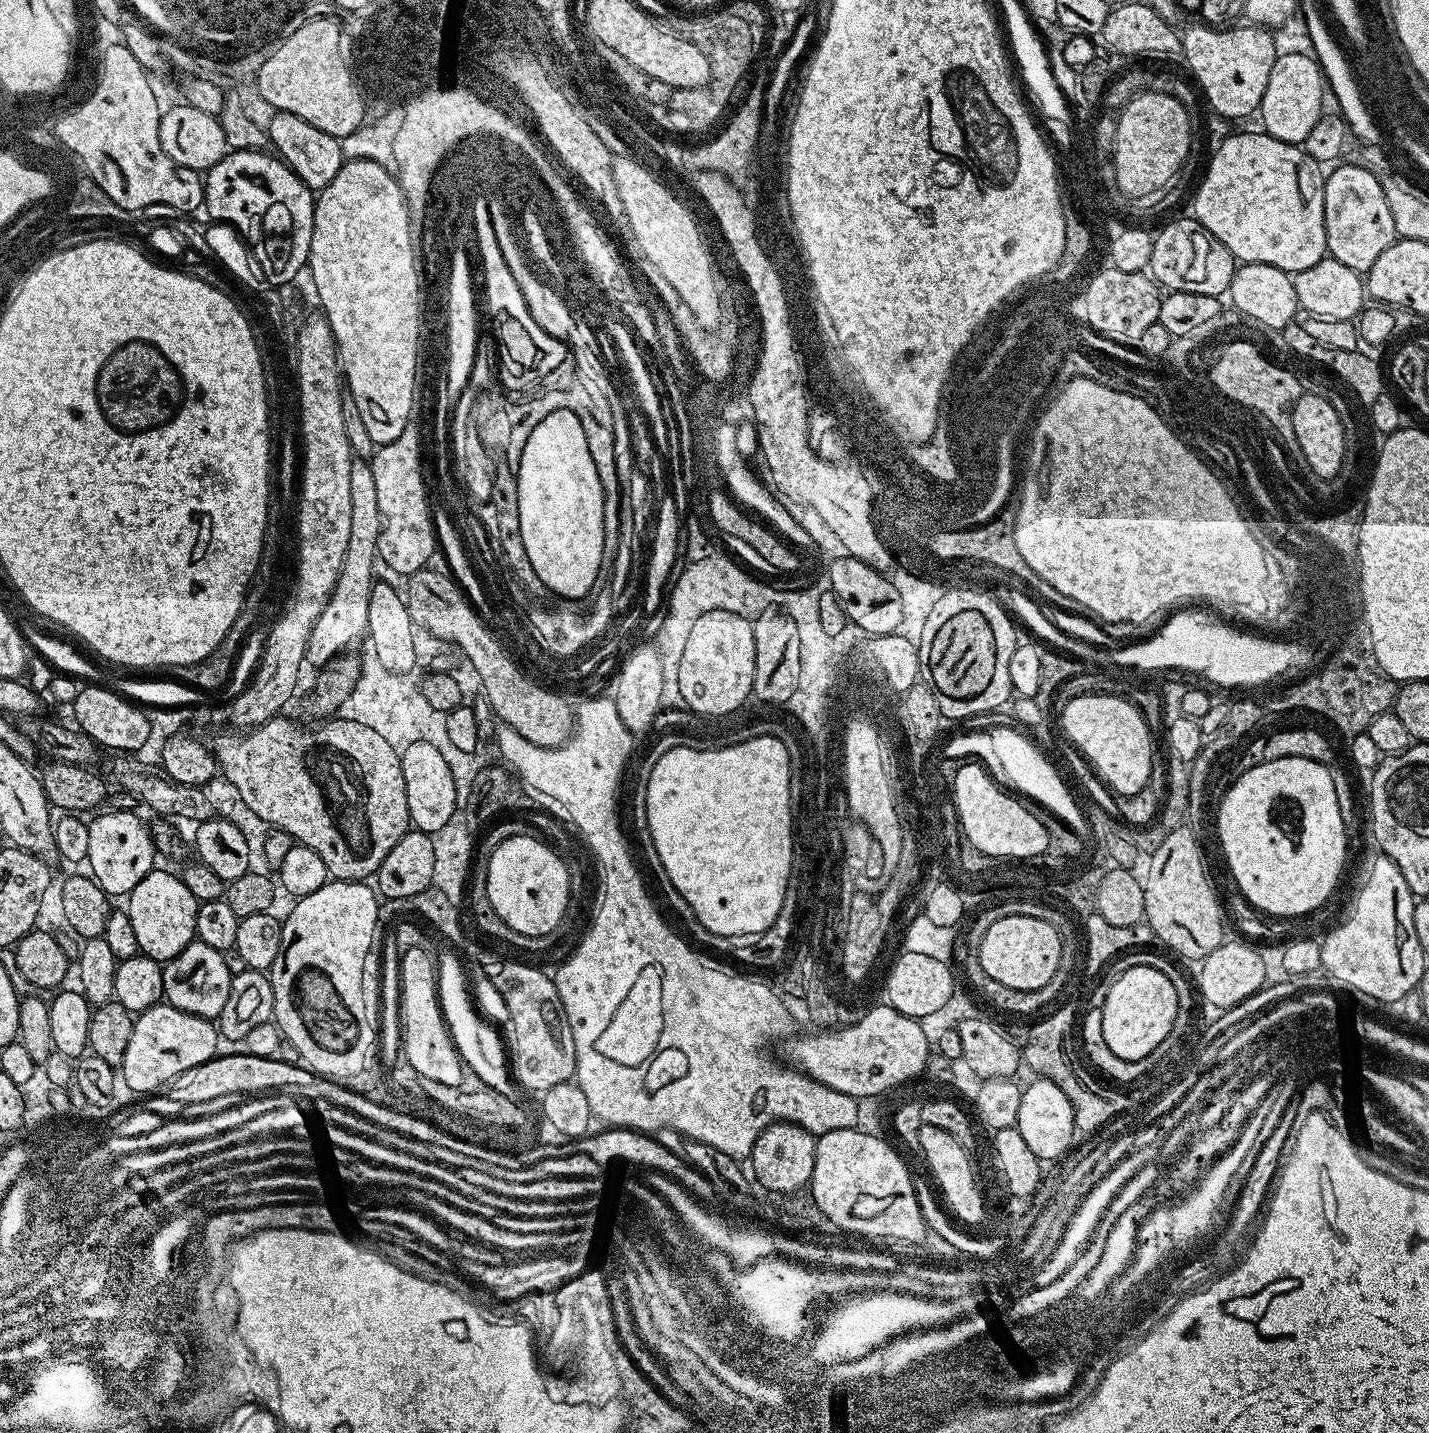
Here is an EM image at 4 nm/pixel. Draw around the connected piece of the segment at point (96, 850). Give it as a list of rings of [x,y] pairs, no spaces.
[[[135,811],[105,812],[98,816],[96,821],[91,821],[88,824],[88,829],[90,830],[90,850],[88,851],[86,861],[87,867],[92,867],[92,870],[90,870],[91,875],[100,885],[101,890],[106,892],[109,897],[127,897],[128,893],[134,890],[134,886],[138,886],[138,882],[142,882],[142,878],[146,878],[146,874],[153,871],[154,864],[152,864],[152,859],[158,856],[153,833],[151,831],[148,833],[147,826],[136,817],[138,815]]]

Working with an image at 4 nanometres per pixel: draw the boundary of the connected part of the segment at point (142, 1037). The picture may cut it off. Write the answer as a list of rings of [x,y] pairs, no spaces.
[[[161,1002],[147,1008],[135,1017],[135,1022],[130,1046],[126,1046],[122,1071],[125,1082],[136,1092],[155,1093],[171,1084],[175,1076],[182,1074],[182,1070],[190,1070],[190,1066],[198,1066],[217,1055],[217,1025],[200,1016],[186,1014],[173,1004]]]

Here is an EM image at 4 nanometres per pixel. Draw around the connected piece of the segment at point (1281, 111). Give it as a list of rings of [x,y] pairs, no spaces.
[[[1284,52],[1277,55],[1270,69],[1270,79],[1266,82],[1266,94],[1258,109],[1258,117],[1267,135],[1278,138],[1287,144],[1303,145],[1306,134],[1314,127],[1314,122],[1325,111],[1326,77],[1315,55],[1304,52]]]

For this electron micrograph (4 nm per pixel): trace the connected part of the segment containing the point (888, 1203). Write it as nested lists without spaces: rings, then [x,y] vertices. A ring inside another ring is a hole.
[[[854,1128],[825,1132],[816,1141],[814,1174],[810,1185],[810,1194],[822,1214],[834,1222],[841,1233],[853,1232],[865,1241],[871,1237],[897,1237],[900,1240],[921,1243],[925,1237],[924,1212],[920,1209],[920,1200],[916,1197],[916,1188],[912,1185],[912,1176],[904,1165],[904,1160],[884,1141],[883,1135],[862,1134]]]

